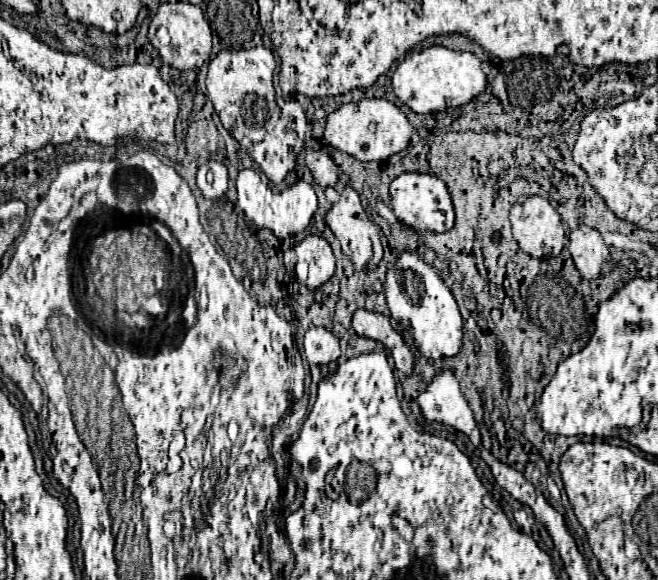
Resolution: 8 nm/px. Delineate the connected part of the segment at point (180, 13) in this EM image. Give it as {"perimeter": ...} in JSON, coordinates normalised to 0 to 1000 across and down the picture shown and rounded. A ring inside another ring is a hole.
{"perimeter":[[[252,5],[240,16],[234,40],[228,40],[228,74],[243,84],[246,105],[255,109],[264,119],[274,122],[286,122],[286,119],[301,119],[307,116],[307,109],[319,98],[322,84],[322,52],[318,38],[313,36],[307,16],[301,9],[292,5]],[[243,40],[243,43],[234,43]],[[249,43],[249,47],[246,47]],[[255,67],[255,71],[252,71]]]}

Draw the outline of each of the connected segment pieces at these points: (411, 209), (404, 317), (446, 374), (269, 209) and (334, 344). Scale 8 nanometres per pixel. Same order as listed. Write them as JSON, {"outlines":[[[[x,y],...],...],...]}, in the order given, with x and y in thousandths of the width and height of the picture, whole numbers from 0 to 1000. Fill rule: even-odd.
{"outlines":[[[[611,298],[593,316],[596,364],[605,378],[611,378],[620,391],[635,398],[660,398],[675,402],[690,388],[690,360],[684,347],[684,333],[672,309],[653,298]]],[[[611,433],[596,447],[596,460],[587,471],[584,505],[596,547],[626,574],[632,598],[644,609],[647,619],[672,619],[693,612],[702,598],[702,543],[696,526],[675,491],[666,467],[650,457],[638,440]]],[[[669,636],[632,691],[650,726],[693,736],[696,743],[708,747],[726,774],[733,774],[729,743],[684,636]]],[[[368,291],[359,309],[359,326],[362,326],[362,353],[368,357],[368,364],[392,391],[407,391],[419,409],[438,409],[438,405],[462,398],[480,364],[477,322],[465,312],[450,312],[447,319],[435,322],[432,329],[413,329],[398,312],[395,298],[389,298],[386,291]]],[[[471,564],[462,578],[462,609],[471,629],[495,629],[517,616],[517,588],[492,564]]]]}

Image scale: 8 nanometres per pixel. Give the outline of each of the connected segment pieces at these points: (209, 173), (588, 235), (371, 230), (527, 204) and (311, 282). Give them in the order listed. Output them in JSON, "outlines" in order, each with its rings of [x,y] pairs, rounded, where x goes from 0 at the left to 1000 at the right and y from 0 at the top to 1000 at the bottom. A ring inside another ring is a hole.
{"outlines":[[[[313,278],[301,288],[298,319],[313,343],[331,343],[347,326],[347,295],[331,278]]],[[[881,388],[866,398],[863,409],[863,433],[872,447],[875,464],[891,481],[906,481],[912,474],[915,453],[927,443],[924,422],[918,419],[915,405],[891,388]]],[[[526,319],[517,333],[517,343],[505,353],[505,360],[495,367],[495,388],[505,395],[511,412],[520,419],[520,436],[529,440],[538,453],[538,460],[547,464],[568,464],[581,447],[581,416],[574,391],[556,374],[556,364],[550,360],[547,336]]],[[[805,336],[793,350],[781,350],[775,364],[781,412],[790,429],[809,443],[848,440],[857,426],[857,395],[848,364],[833,343]]],[[[468,405],[462,416],[432,433],[432,457],[438,471],[444,471],[444,460],[453,450],[465,450],[471,457],[471,471],[465,481],[465,491],[471,498],[486,495],[508,474],[508,436],[498,416],[483,405]]]]}

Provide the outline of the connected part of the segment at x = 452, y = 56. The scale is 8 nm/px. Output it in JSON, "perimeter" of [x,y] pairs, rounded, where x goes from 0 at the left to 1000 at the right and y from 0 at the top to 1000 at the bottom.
{"perimeter":[[[653,78],[641,88],[623,91],[605,109],[596,129],[596,153],[602,167],[620,181],[629,195],[663,195],[678,184],[699,184],[729,164],[739,150],[739,129],[729,116],[729,102],[711,88],[687,88],[672,78]]]}

